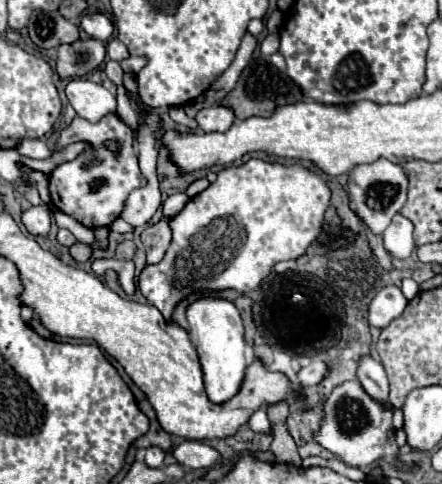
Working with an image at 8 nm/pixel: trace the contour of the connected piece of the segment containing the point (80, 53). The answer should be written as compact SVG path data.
M94 38L78 40L76 44L64 44L58 48L56 72L60 80L80 78L94 72L104 62L104 56L106 56L104 44Z

